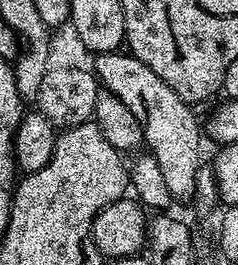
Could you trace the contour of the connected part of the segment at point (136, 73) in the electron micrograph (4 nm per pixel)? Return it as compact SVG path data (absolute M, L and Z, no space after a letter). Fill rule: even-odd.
M129 52L99 54L93 61L92 70L97 75L101 89L120 96L120 101L132 111L132 116L140 120L145 149L156 160L156 164L160 164L160 173L164 175L171 199L193 199L196 172L203 161L204 134L200 129L200 118L198 122L197 116L190 111L193 110L191 103L176 96L176 92L172 92L172 88L168 88L168 84L164 84L164 80L160 80L152 68L148 68L148 64Z

